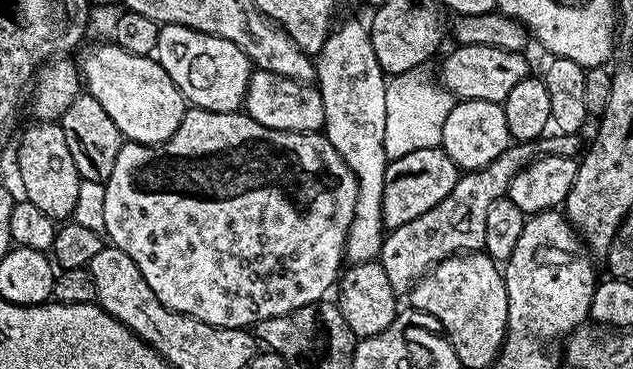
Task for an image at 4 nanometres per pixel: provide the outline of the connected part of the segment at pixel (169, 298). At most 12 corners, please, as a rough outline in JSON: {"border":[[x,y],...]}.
{"border":[[185,109],[105,228],[222,328],[337,285],[358,184],[323,133]]}

